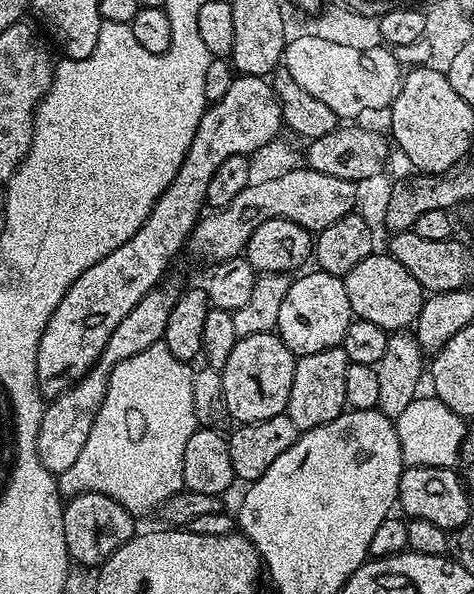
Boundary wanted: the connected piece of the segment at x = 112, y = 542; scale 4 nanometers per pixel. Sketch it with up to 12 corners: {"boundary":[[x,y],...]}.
{"boundary":[[109,495],[63,506],[68,558],[103,565],[137,526]]}

